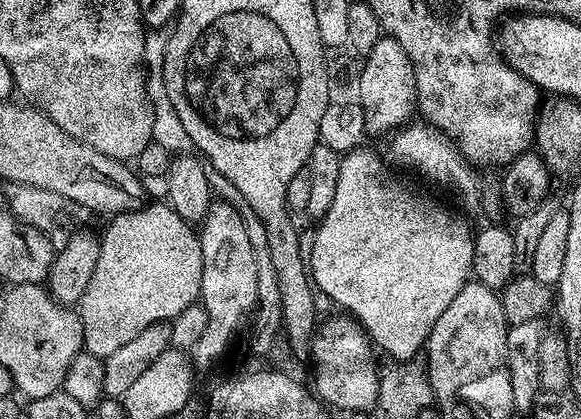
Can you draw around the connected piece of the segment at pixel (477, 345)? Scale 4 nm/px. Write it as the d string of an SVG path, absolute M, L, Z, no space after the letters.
M476 280L466 283L429 333L427 369L434 399L458 399L466 386L480 383L492 370L500 371L509 327L500 297Z

